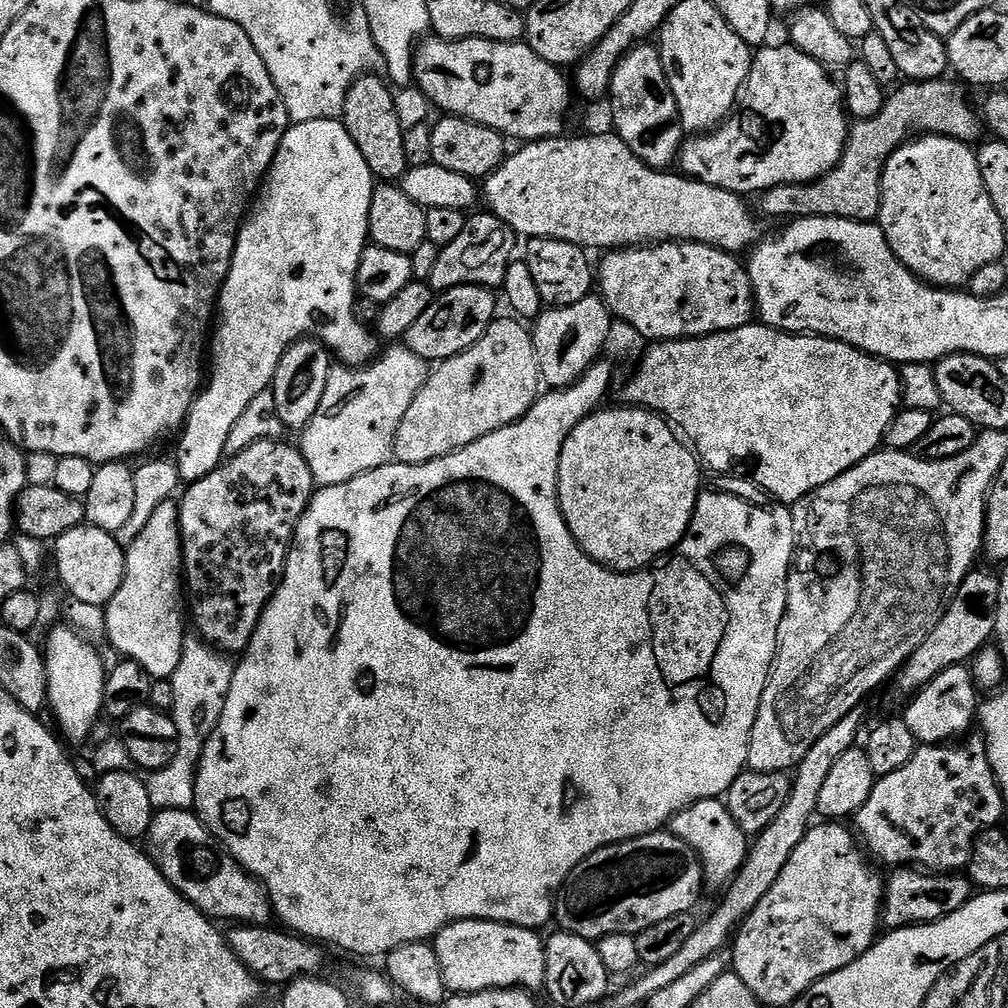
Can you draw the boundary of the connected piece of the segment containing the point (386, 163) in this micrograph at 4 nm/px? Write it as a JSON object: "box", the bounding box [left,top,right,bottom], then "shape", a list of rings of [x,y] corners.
{"box":[342,74,410,182],"shape":[[[365,74],[352,83],[346,94],[342,123],[350,138],[354,138],[354,146],[362,150],[362,158],[366,158],[366,166],[370,166],[377,181],[398,182],[404,177],[410,167],[406,158],[405,130],[399,125],[393,89],[379,75]]]}

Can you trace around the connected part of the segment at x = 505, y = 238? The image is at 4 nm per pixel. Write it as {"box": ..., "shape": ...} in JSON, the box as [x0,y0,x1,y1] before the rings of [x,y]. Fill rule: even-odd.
{"box":[426,214,518,293],"shape":[[[483,214],[484,216],[468,216],[466,226],[450,246],[440,250],[440,257],[434,266],[434,274],[426,281],[433,293],[449,292],[458,286],[482,286],[493,290],[499,289],[506,278],[506,270],[514,259],[512,251],[516,248],[518,237],[506,222],[497,216]],[[444,268],[448,272],[444,272]]]}

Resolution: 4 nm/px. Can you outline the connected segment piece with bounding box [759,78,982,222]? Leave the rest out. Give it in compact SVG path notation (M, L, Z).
M941 78L938 80L917 80L915 82L901 83L899 87L895 89L895 91L897 90L897 92L894 93L893 96L891 93L891 95L889 95L887 99L885 99L882 110L878 110L878 114L874 114L874 118L870 118L869 120L857 120L851 125L851 127L849 127L848 141L846 142L846 146L844 147L844 153L842 154L842 158L838 162L838 166L834 166L834 170L830 170L825 176L821 176L819 180L811 184L783 184L782 186L778 186L777 188L772 188L771 190L769 190L769 192L765 192L759 197L761 208L759 208L759 211L761 213L763 213L762 211L764 211L766 215L773 216L773 218L776 220L785 219L784 221L787 221L789 218L791 218L792 220L805 220L806 218L810 218L811 216L821 216L822 218L842 218L843 220L862 220L865 222L875 221L880 215L880 203L882 202L882 194L880 193L880 179L882 178L882 174L884 173L884 167L886 166L886 162L888 161L888 159L890 159L890 157L892 156L892 153L897 152L902 145L909 143L921 136L949 136L950 138L954 138L955 140L962 140L965 142L976 142L981 139L981 137L979 138L979 136L980 132L982 133L982 120L981 117L978 115L977 109L975 112L975 110L972 109L966 101L964 101L964 91L966 91L965 85L960 82L955 82L956 84L947 84L946 81L947 79Z

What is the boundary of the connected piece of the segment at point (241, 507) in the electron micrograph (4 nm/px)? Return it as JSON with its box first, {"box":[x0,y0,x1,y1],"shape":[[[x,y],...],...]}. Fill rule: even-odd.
{"box":[179,439,310,654],"shape":[[[279,439],[259,440],[256,444],[251,444],[242,455],[236,454],[231,458],[225,459],[220,467],[206,474],[198,482],[187,485],[183,490],[184,497],[179,497],[180,505],[180,551],[184,556],[184,582],[186,585],[186,604],[190,609],[190,620],[196,623],[199,639],[217,652],[225,654],[243,654],[250,641],[254,630],[258,626],[260,616],[264,612],[264,607],[272,600],[276,593],[277,586],[280,585],[280,579],[284,577],[284,563],[288,557],[288,549],[292,546],[292,533],[296,530],[296,524],[302,514],[308,509],[310,503],[309,493],[304,493],[304,480],[309,479],[308,467],[304,457],[300,455],[295,447],[288,444],[279,444]]]}

